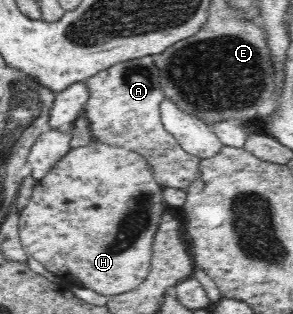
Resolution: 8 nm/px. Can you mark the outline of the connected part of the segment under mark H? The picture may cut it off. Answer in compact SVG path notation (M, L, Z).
M95 139L88 145L75 147L68 150L68 153L59 159L54 167L38 181L38 185L34 186L33 195L30 197L30 203L24 207L19 213L19 239L27 253L27 257L32 257L42 264L44 268L54 276L60 279L70 279L74 286L84 287L84 289L92 289L100 295L108 297L117 296L127 291L135 290L147 277L151 267L152 247L156 233L158 232L162 213L165 212L168 205L165 203L163 197L163 186L161 186L156 179L154 179L154 170L142 155L134 150L126 147L114 146L100 142Z

